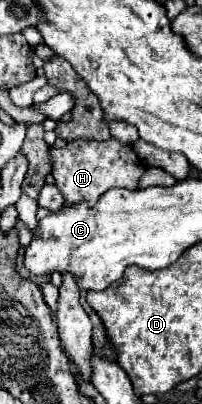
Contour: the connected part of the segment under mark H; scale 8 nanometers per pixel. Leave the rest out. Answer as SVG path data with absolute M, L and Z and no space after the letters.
M79 138L73 142L67 142L65 148L51 148L51 158L53 158L53 178L55 186L61 190L65 198L65 206L73 206L79 202L87 202L89 208L97 204L101 194L105 194L109 188L121 186L129 190L139 188L139 178L147 170L145 162L135 154L133 146L123 144L115 138L109 140L87 140Z

